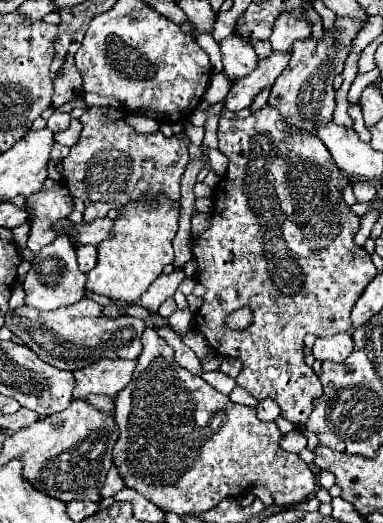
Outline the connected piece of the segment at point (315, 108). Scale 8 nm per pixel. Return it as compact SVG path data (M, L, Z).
M338 17L336 31L326 31L322 41L314 41L312 37L308 37L306 41L298 41L298 45L294 45L288 67L272 85L268 105L272 109L278 109L282 119L288 125L300 129L300 133L316 133L318 127L332 121L332 113L336 107L332 79L342 73L344 61L350 53L350 43L360 29L362 25L358 25L358 21Z

